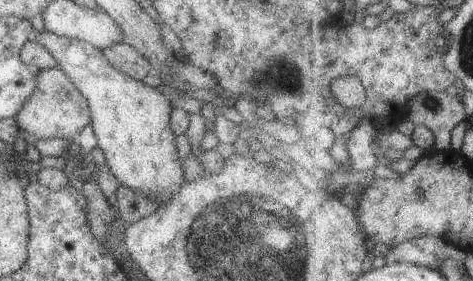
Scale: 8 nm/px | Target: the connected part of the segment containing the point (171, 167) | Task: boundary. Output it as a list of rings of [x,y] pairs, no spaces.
[[[44,29],[37,33],[34,42],[45,47],[55,57],[58,66],[61,67],[63,73],[67,74],[67,79],[85,98],[89,108],[91,129],[96,147],[102,151],[105,166],[113,174],[117,183],[123,185],[123,187],[141,191],[144,197],[157,199],[157,205],[161,205],[161,203],[165,205],[171,199],[171,195],[175,193],[177,187],[184,181],[182,159],[177,155],[175,136],[170,126],[172,101],[169,101],[167,96],[156,88],[147,86],[143,81],[131,78],[119,71],[117,66],[114,66],[114,62],[109,62],[103,56],[102,50],[86,41],[59,37]]]

